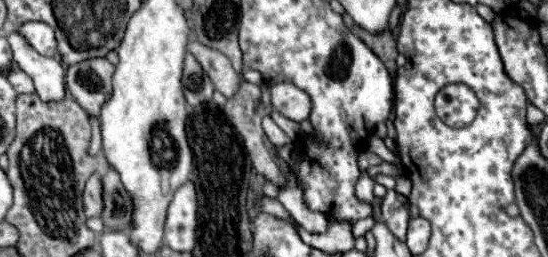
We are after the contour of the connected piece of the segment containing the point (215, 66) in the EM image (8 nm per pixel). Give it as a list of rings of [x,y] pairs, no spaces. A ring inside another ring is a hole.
[[[199,41],[189,43],[187,51],[191,55],[195,55],[199,65],[203,67],[203,71],[207,71],[207,75],[213,81],[217,91],[221,91],[225,97],[235,95],[235,91],[239,89],[239,75],[233,71],[231,61],[223,53],[211,49],[211,47],[205,47]]]

